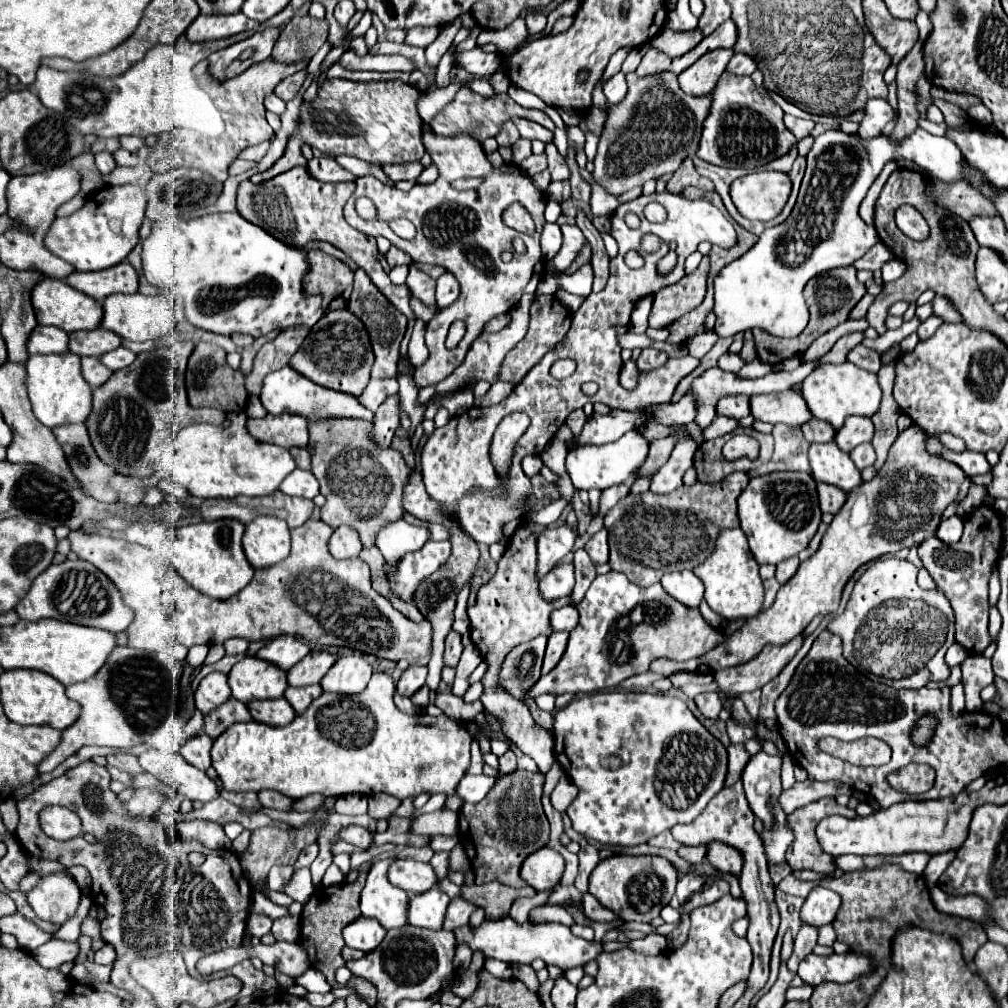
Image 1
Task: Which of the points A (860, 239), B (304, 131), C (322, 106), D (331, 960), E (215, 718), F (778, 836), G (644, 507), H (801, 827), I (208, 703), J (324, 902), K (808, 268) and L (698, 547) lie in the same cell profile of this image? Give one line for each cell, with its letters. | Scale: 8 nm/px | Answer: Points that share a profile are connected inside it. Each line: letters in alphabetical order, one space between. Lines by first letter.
A K
B C
D J
E
F
G L
H
I

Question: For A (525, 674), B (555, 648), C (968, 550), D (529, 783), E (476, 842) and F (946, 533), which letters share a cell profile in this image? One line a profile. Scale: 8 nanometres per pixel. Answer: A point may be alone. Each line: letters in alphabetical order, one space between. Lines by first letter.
A
B
C
D E
F

